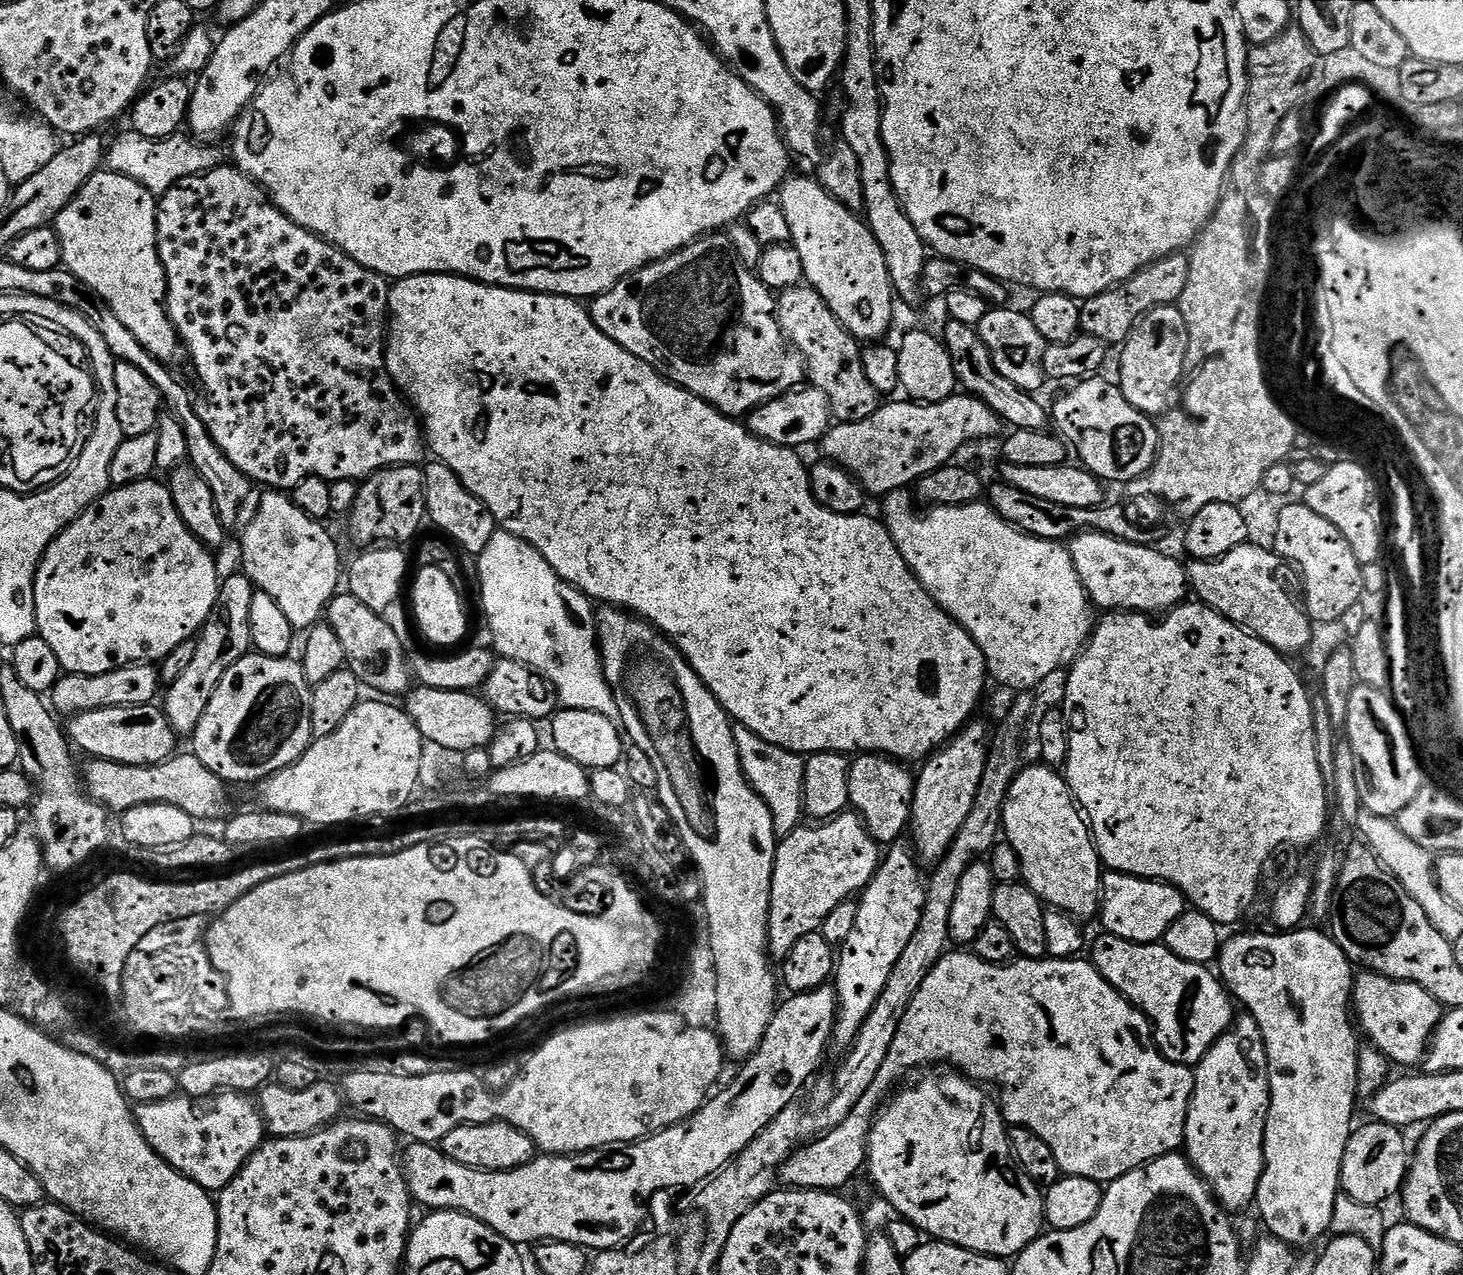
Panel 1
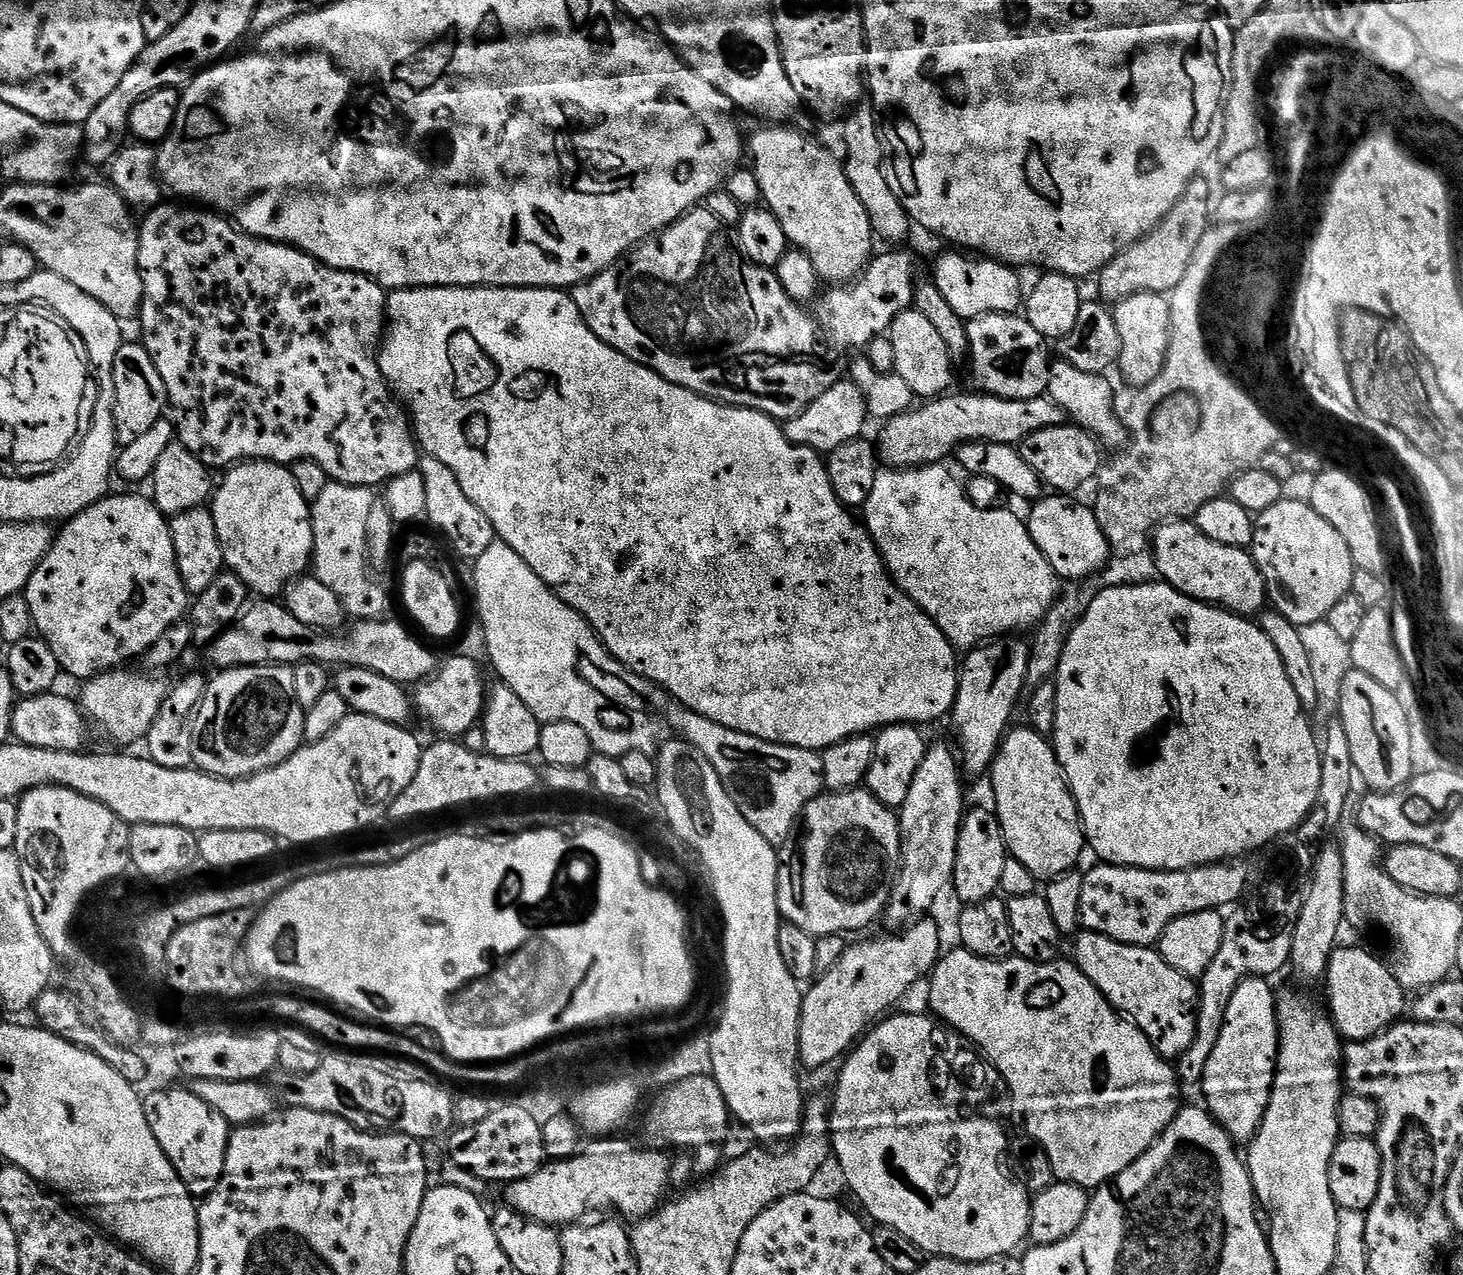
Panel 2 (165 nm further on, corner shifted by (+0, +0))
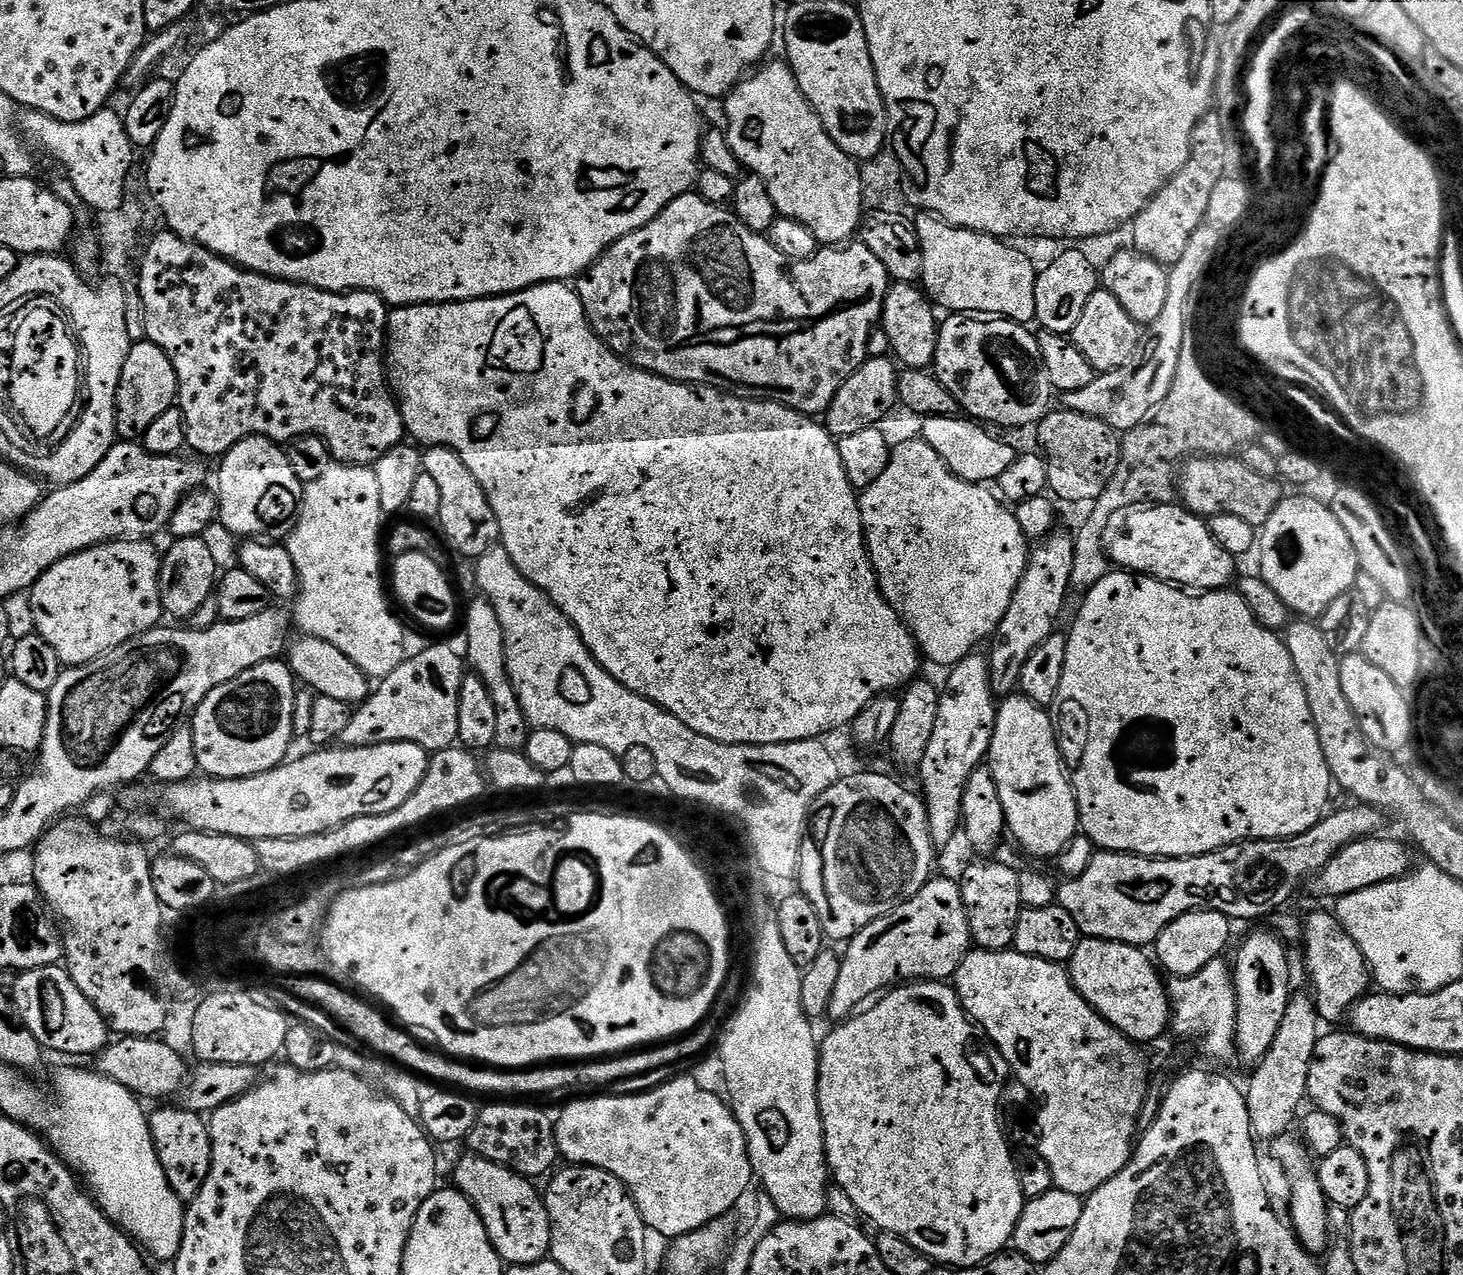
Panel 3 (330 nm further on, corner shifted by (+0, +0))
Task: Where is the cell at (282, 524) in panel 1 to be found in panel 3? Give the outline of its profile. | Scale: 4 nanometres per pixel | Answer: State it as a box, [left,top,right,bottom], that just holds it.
[214,436,302,538]

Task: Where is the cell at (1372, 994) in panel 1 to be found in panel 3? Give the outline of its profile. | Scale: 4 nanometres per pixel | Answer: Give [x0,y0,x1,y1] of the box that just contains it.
[1303,911,1370,1026]

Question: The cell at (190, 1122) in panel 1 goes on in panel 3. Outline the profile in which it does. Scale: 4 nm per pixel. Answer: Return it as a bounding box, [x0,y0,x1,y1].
[148,1106,212,1202]

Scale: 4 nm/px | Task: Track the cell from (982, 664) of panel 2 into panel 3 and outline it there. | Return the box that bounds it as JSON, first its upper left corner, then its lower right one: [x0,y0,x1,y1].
[986,530,1075,698]

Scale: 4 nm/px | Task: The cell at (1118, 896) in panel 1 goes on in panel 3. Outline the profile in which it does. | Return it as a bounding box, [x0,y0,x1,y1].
[1058,802,1386,946]

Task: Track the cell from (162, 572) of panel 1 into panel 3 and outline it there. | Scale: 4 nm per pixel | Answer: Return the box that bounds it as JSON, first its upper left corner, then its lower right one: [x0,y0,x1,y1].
[30,538,165,666]

